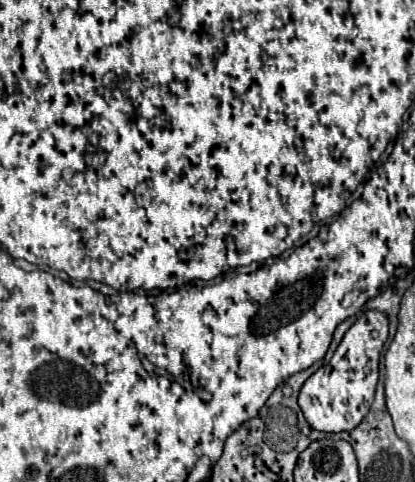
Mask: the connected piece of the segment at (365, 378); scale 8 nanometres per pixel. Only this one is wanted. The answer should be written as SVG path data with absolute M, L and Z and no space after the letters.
M366 311L346 331L328 365L322 365L300 389L298 405L310 427L326 433L354 429L368 413L378 383L380 351L388 339L388 317L380 311Z

